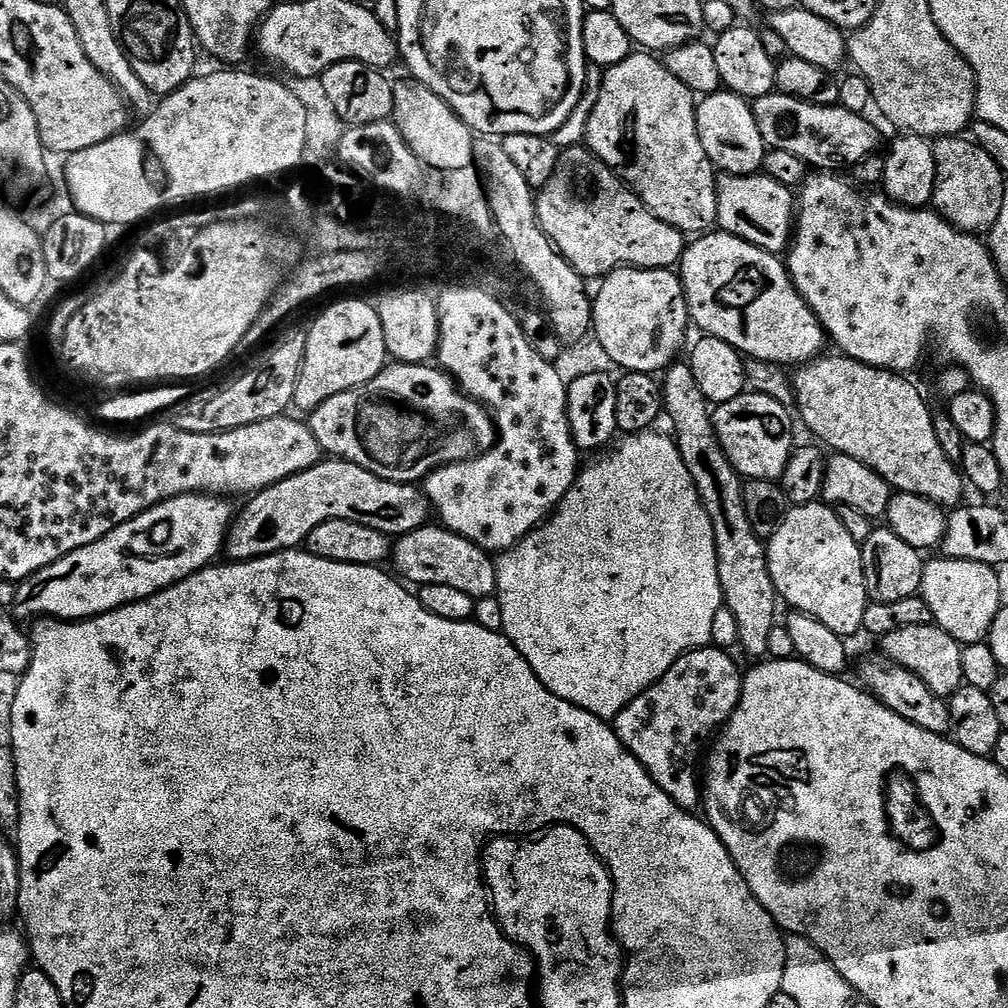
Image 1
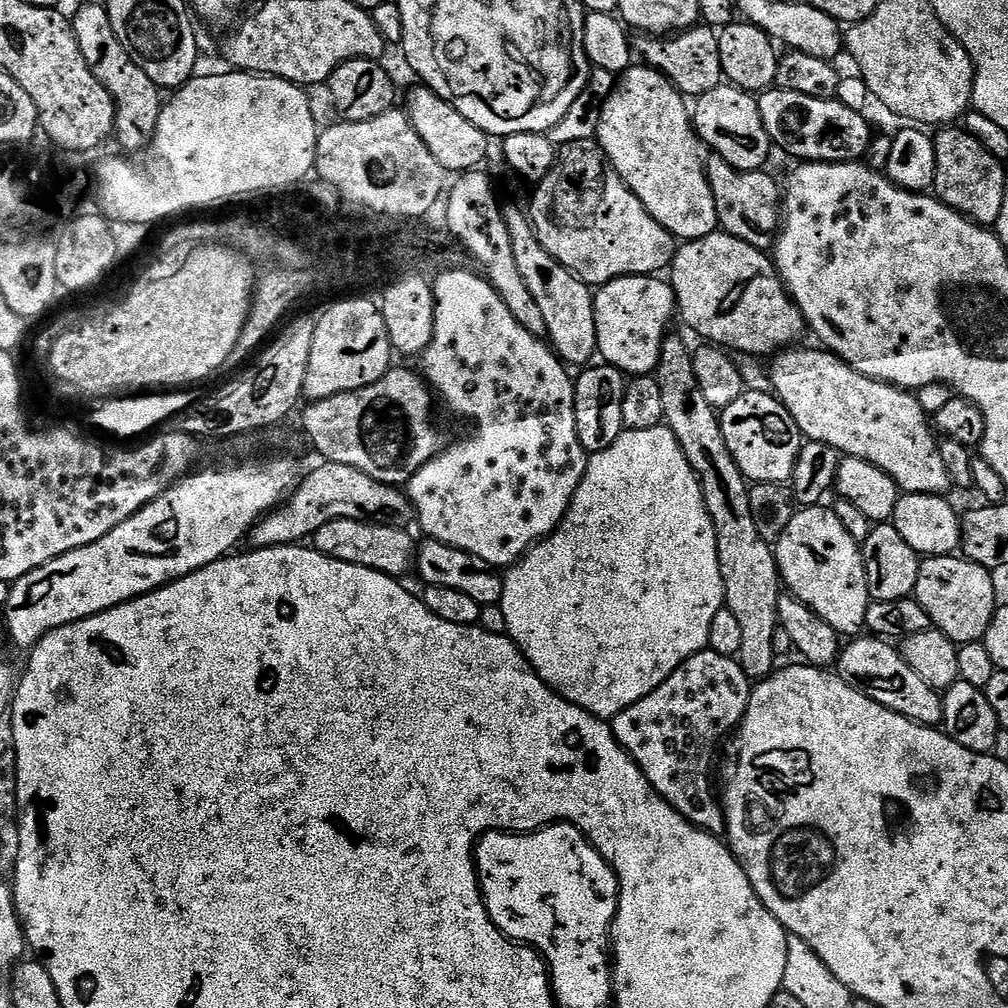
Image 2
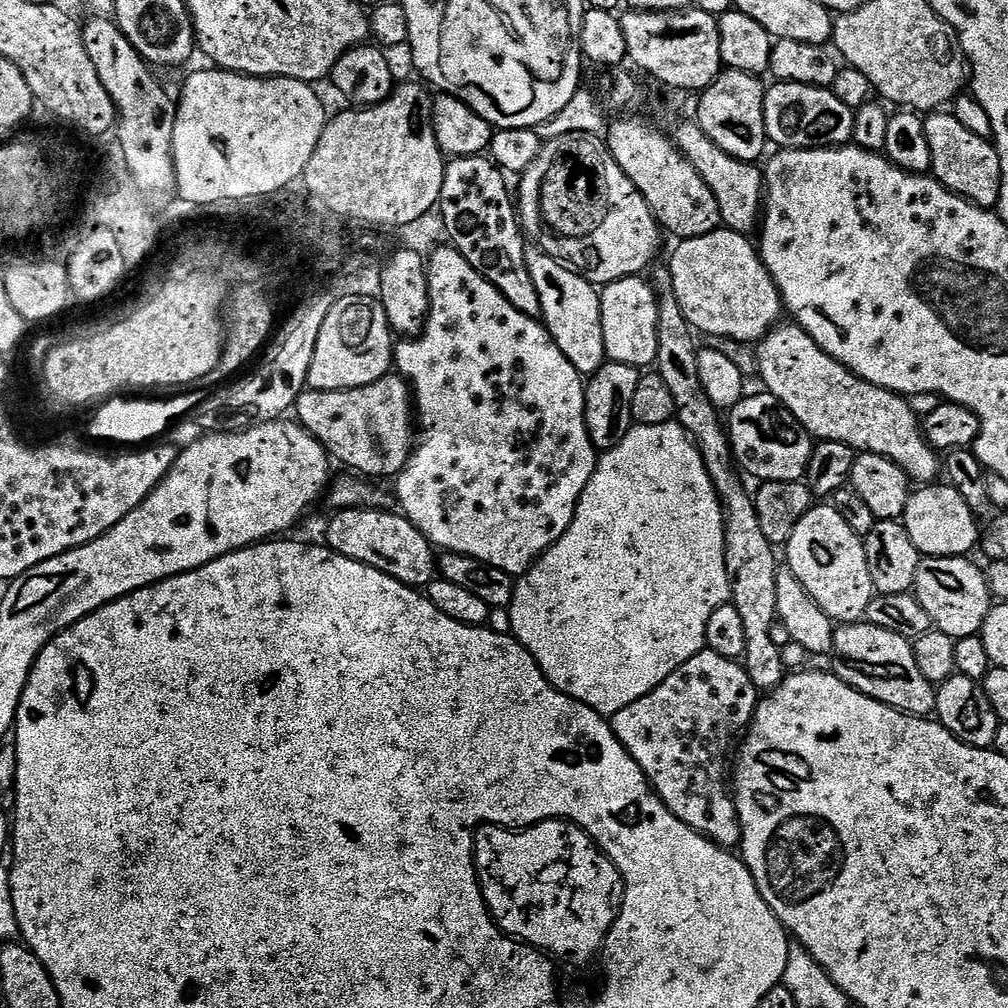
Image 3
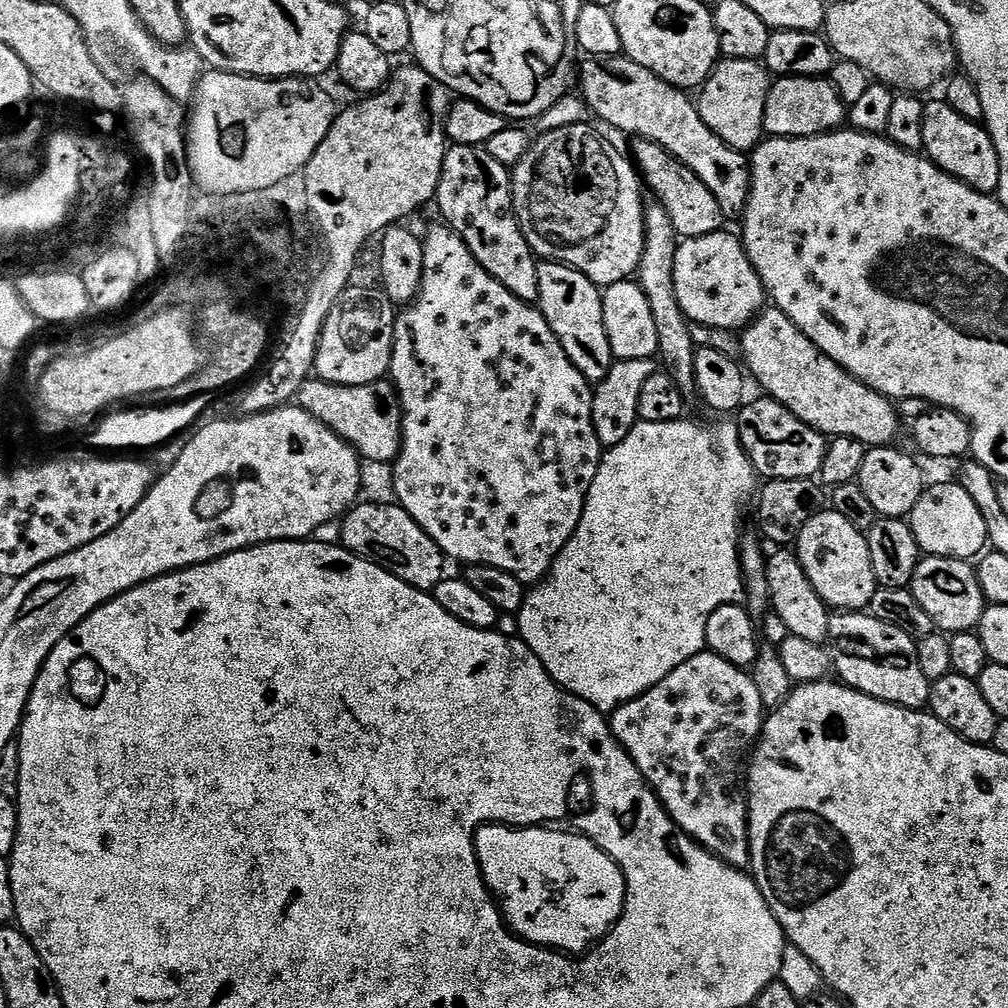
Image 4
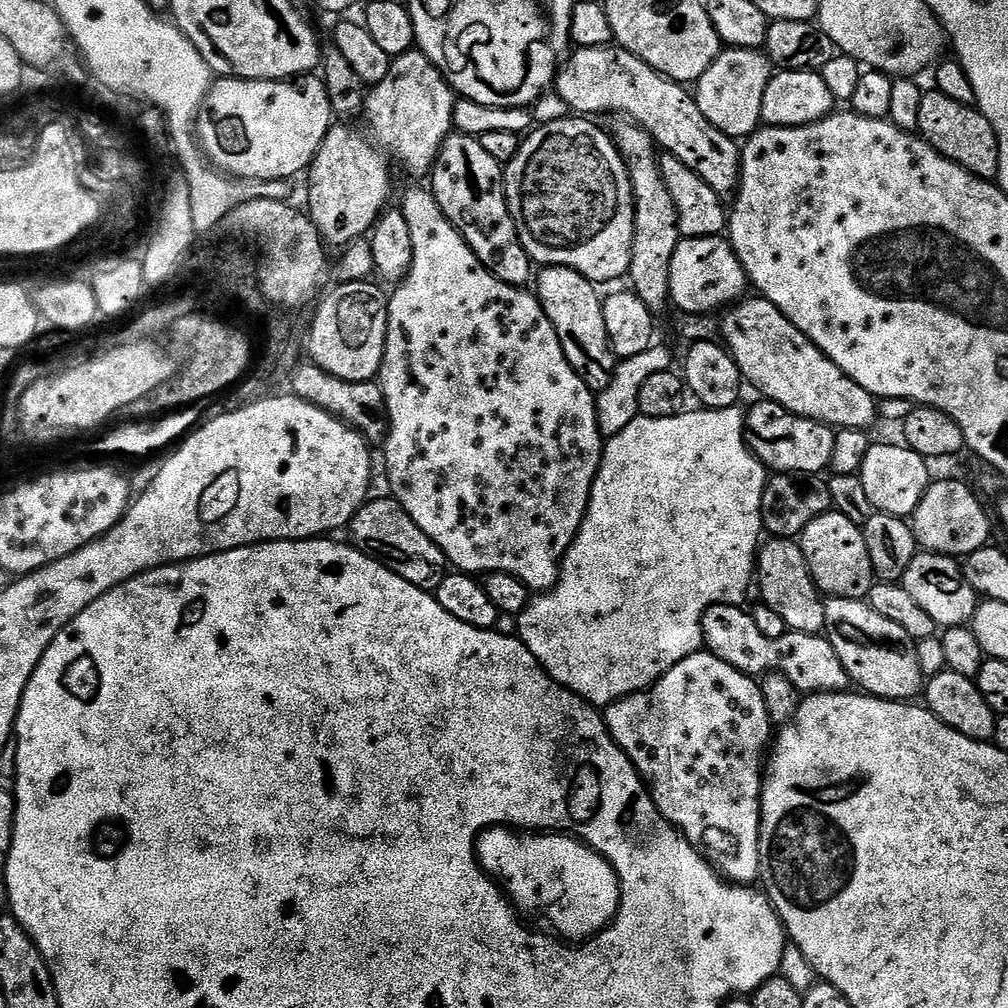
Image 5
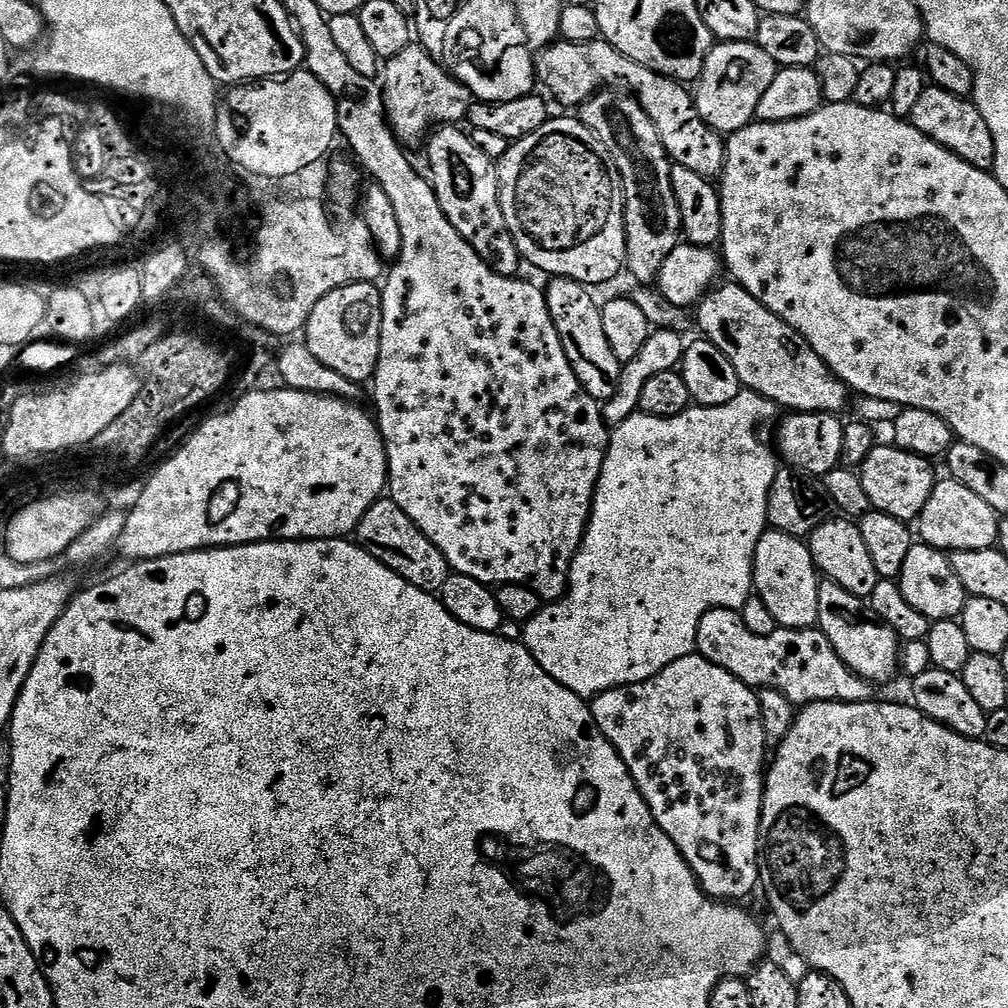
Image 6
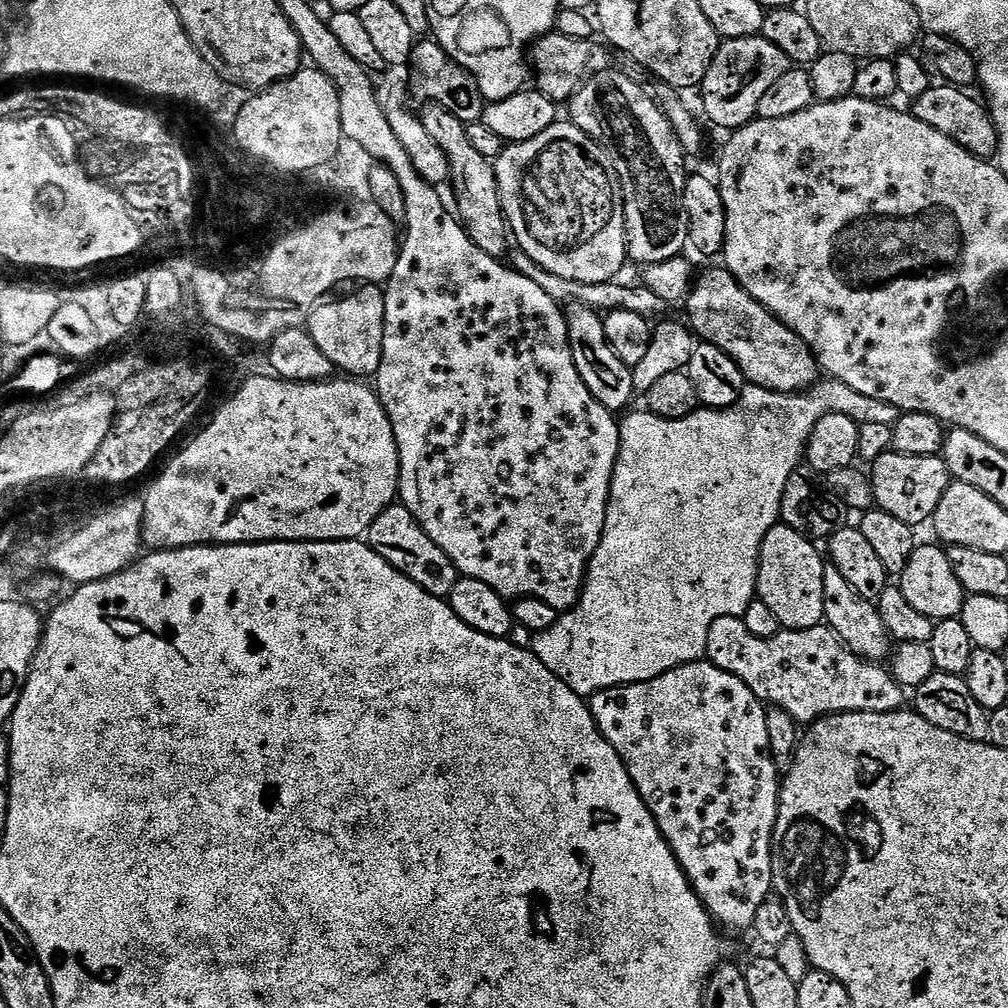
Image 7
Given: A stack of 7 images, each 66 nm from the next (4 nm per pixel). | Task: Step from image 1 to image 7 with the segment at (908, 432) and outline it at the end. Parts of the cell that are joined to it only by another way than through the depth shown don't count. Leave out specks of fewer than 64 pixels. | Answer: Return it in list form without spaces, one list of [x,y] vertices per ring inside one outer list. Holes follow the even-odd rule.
[[[723,266],[699,273],[687,297],[687,323],[703,343],[723,350],[740,367],[748,384],[775,392],[807,392],[822,369],[812,347],[763,308]]]

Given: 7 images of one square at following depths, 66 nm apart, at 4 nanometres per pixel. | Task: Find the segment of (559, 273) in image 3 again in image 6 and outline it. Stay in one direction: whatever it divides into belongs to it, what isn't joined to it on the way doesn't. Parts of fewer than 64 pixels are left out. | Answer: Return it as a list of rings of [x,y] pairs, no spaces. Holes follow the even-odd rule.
[[[556,278],[551,281],[552,285],[547,285],[546,295],[548,298],[548,309],[554,318],[556,329],[562,338],[562,344],[566,350],[566,356],[570,358],[570,366],[576,371],[578,382],[597,402],[603,402],[614,398],[620,386],[622,362],[610,350],[610,342],[606,338],[606,326],[602,326],[602,308],[591,296],[589,289],[577,280],[567,278]]]

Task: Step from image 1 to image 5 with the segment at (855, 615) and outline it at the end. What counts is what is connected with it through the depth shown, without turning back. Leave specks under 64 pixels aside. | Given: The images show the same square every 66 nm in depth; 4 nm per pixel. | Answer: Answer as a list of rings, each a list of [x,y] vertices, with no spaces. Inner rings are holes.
[[[833,510],[825,516],[814,518],[814,522],[810,522],[798,538],[798,543],[810,566],[810,574],[825,597],[867,601],[870,590],[878,583],[878,577],[872,569],[866,538],[860,526]]]

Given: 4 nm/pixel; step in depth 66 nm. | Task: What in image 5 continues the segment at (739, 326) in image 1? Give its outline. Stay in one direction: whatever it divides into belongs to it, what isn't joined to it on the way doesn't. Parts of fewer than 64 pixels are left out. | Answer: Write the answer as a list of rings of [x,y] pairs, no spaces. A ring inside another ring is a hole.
[[[723,235],[694,238],[693,236],[681,239],[680,245],[674,250],[674,258],[670,262],[670,300],[677,304],[681,313],[716,314],[719,308],[727,309],[745,299],[749,291],[750,281],[742,262],[737,258],[731,243]]]

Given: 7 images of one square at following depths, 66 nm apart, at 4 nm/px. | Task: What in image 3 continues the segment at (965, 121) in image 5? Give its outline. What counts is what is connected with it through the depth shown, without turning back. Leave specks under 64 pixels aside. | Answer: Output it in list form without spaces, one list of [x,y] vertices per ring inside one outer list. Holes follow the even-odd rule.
[[[938,110],[929,113],[924,119],[924,129],[926,130],[926,140],[930,145],[933,177],[939,181],[944,188],[948,188],[956,195],[960,195],[971,201],[972,204],[980,208],[989,210],[995,209],[999,205],[1001,194],[1001,158],[995,145],[973,131],[966,130],[962,122],[956,118],[955,113]]]

